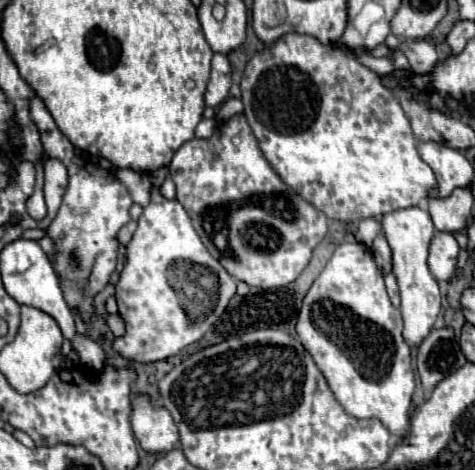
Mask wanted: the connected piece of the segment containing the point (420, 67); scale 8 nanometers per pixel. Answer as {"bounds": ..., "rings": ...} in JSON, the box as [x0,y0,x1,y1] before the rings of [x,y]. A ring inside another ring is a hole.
{"bounds":[385,34,441,76],"rings":[[[391,34],[391,36],[385,40],[385,44],[387,44],[389,48],[399,46],[401,52],[407,56],[411,68],[413,68],[417,74],[421,74],[421,76],[431,74],[431,72],[435,70],[435,66],[441,62],[439,56],[437,56],[437,52],[435,52],[435,48],[433,48],[431,44],[427,44],[427,42],[423,42],[423,40],[399,42],[399,40]]]}

